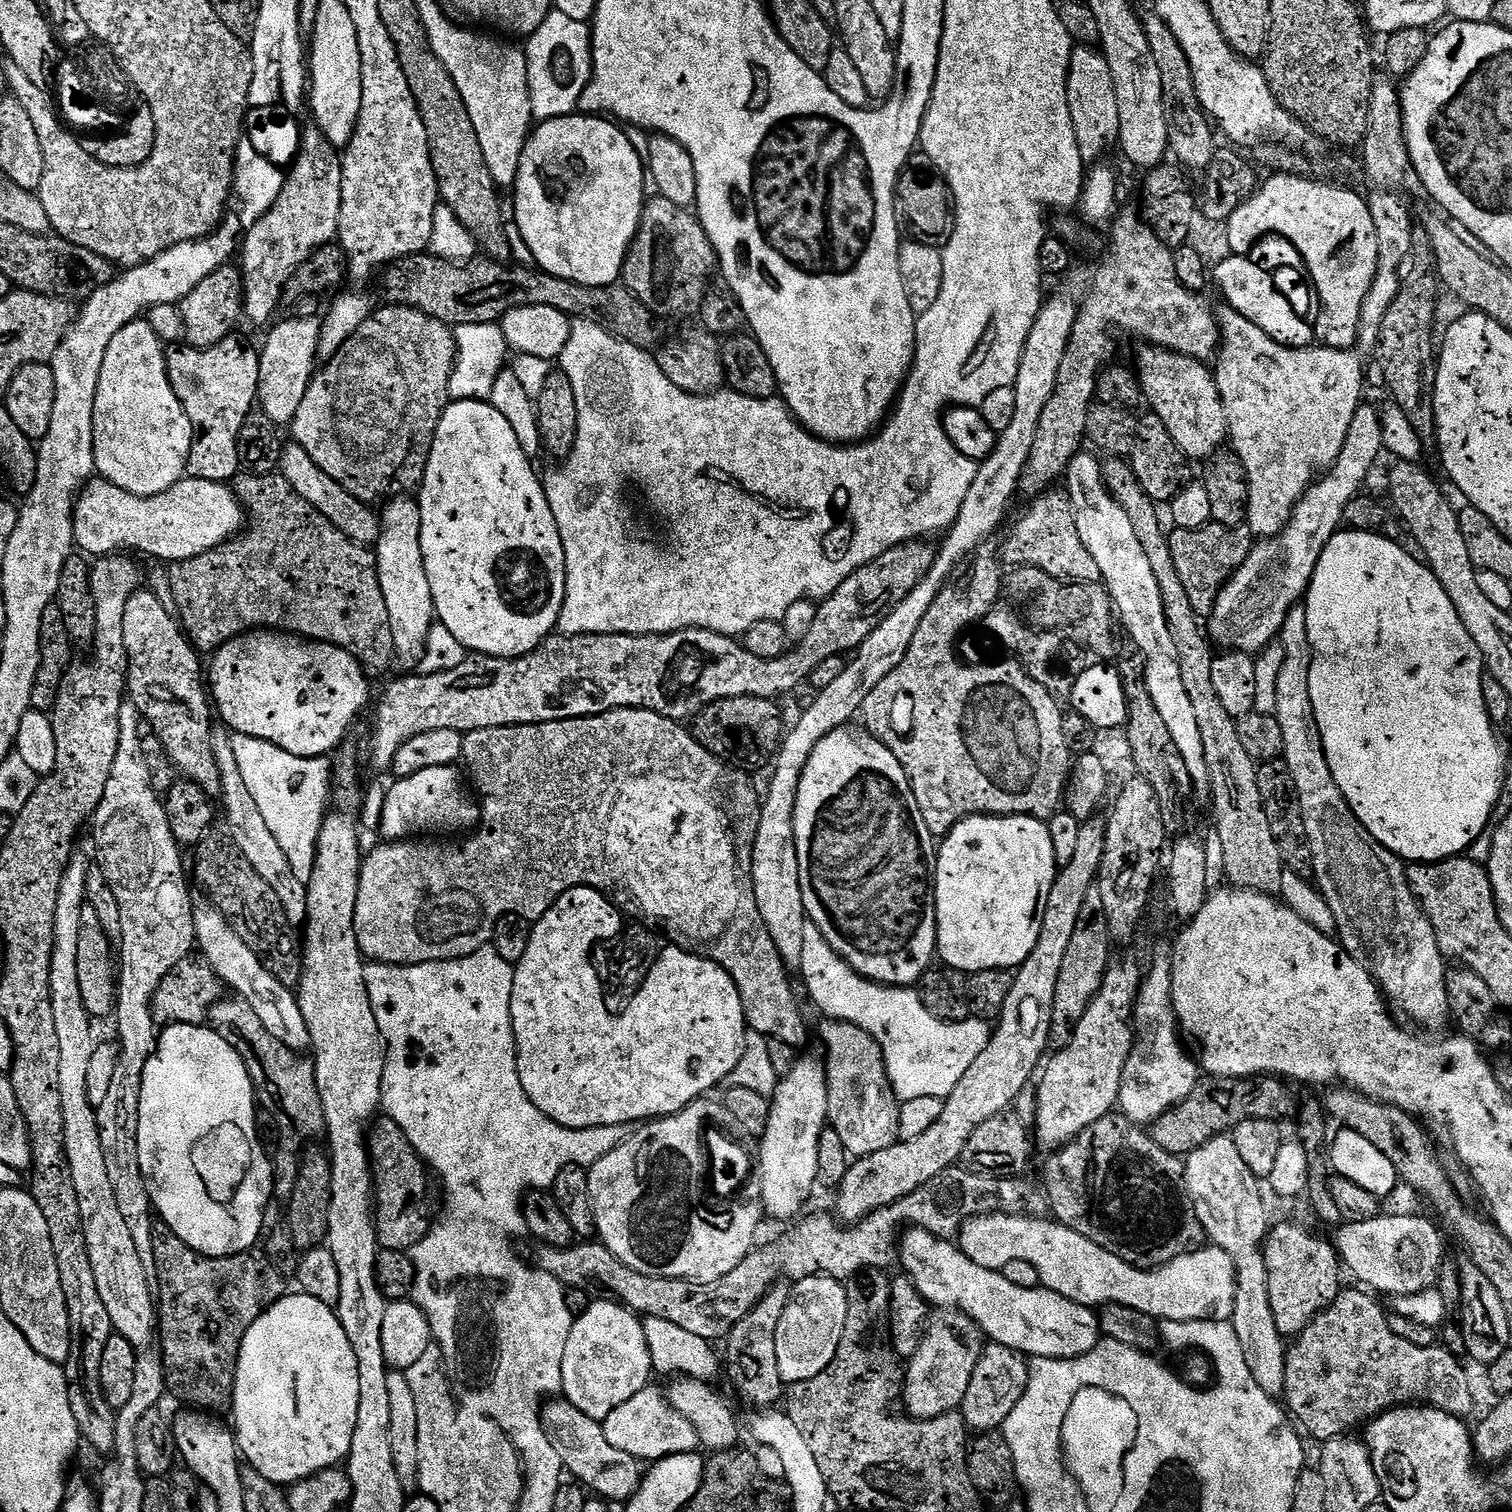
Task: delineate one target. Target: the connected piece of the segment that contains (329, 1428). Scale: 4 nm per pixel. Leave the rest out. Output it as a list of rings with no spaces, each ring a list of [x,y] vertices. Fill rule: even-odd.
[[[285,1294],[277,1304],[270,1305],[244,1335],[240,1357],[236,1363],[236,1389],[232,1395],[230,1413],[231,1419],[236,1419],[234,1431],[238,1452],[246,1461],[247,1467],[258,1470],[262,1478],[270,1478],[270,1482],[281,1486],[291,1486],[310,1478],[316,1472],[335,1468],[341,1462],[347,1461],[350,1442],[354,1438],[354,1426],[358,1426],[358,1358],[354,1358],[354,1346],[350,1346],[350,1338],[346,1338],[346,1330],[342,1330],[342,1322],[337,1318],[333,1305],[318,1302],[318,1298],[313,1296],[295,1295]]]

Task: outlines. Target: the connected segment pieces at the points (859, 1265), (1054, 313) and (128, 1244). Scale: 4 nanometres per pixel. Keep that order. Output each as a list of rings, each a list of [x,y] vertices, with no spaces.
[[[953,1166],[942,1170],[942,1174],[930,1178],[930,1182],[906,1194],[906,1198],[894,1202],[889,1208],[872,1212],[855,1226],[845,1226],[832,1214],[805,1215],[797,1228],[770,1241],[765,1248],[757,1247],[749,1252],[742,1262],[738,1262],[738,1266],[734,1266],[734,1270],[730,1270],[730,1274],[709,1284],[647,1276],[626,1266],[626,1262],[618,1259],[603,1242],[577,1242],[571,1248],[540,1246],[537,1247],[534,1264],[558,1278],[565,1289],[577,1288],[580,1292],[603,1294],[641,1317],[662,1318],[666,1322],[674,1322],[674,1326],[682,1326],[682,1330],[690,1330],[690,1334],[698,1334],[698,1338],[716,1342],[719,1336],[720,1339],[727,1337],[729,1330],[750,1314],[750,1310],[758,1306],[758,1302],[777,1282],[795,1282],[822,1275],[847,1282],[865,1270],[887,1269],[891,1260],[893,1263],[898,1248],[898,1233],[905,1226],[925,1228],[935,1236],[952,1238],[970,1218],[988,1216],[992,1212],[1043,1217],[1050,1205],[1047,1195],[1037,1185],[1036,1188],[1028,1178],[989,1176],[986,1172]]]
[[[1052,296],[1049,300],[1047,297],[1041,303],[1038,318],[1034,322],[1034,326],[1030,326],[1030,338],[1026,338],[1026,346],[1022,350],[1022,358],[1018,366],[1018,378],[1016,383],[1012,385],[1015,399],[1014,418],[1010,421],[1010,426],[1006,426],[1006,430],[998,433],[992,453],[986,459],[979,461],[974,483],[971,484],[969,492],[966,493],[966,498],[962,501],[962,510],[958,510],[958,518],[952,523],[951,528],[947,529],[946,535],[943,537],[945,540],[938,544],[936,557],[930,566],[930,570],[918,582],[918,586],[914,586],[914,590],[910,590],[906,594],[906,598],[902,598],[902,602],[898,602],[898,606],[874,630],[874,634],[870,634],[870,638],[866,638],[860,643],[854,655],[845,663],[842,674],[838,674],[838,678],[834,678],[834,682],[830,682],[830,686],[821,688],[815,693],[816,701],[797,718],[796,725],[793,728],[791,725],[785,731],[780,747],[776,749],[774,763],[771,765],[771,768],[773,767],[772,777],[768,780],[768,793],[766,791],[763,793],[760,805],[758,838],[754,838],[754,854],[752,855],[752,877],[754,878],[754,898],[758,898],[758,914],[761,915],[762,922],[766,922],[766,930],[770,932],[770,938],[774,940],[774,946],[778,948],[778,954],[786,962],[799,961],[802,954],[802,926],[806,923],[804,903],[802,902],[802,886],[798,874],[798,850],[794,842],[794,822],[792,821],[794,818],[794,802],[798,796],[798,782],[802,780],[802,770],[806,766],[806,762],[810,760],[810,754],[814,750],[814,746],[826,734],[830,734],[836,728],[845,727],[851,721],[848,719],[855,712],[857,715],[861,711],[870,690],[874,690],[874,686],[878,686],[878,682],[882,682],[882,678],[886,678],[886,674],[890,674],[890,670],[894,670],[898,666],[898,662],[902,662],[902,658],[906,658],[906,650],[910,650],[910,642],[914,642],[914,634],[918,634],[918,626],[922,626],[922,618],[926,618],[926,610],[930,610],[934,598],[938,598],[941,588],[947,584],[948,577],[951,576],[954,569],[964,563],[968,556],[983,545],[980,543],[1003,520],[1004,514],[1012,502],[1012,495],[1017,495],[1020,479],[1024,476],[1024,467],[1028,464],[1030,446],[1034,444],[1034,437],[1038,432],[1038,421],[1042,418],[1042,410],[1046,410],[1046,402],[1050,402],[1050,394],[1054,394],[1058,370],[1062,366],[1062,354],[1066,354],[1066,346],[1070,342],[1070,334],[1074,330],[1077,311],[1078,300],[1075,300],[1072,296]]]
[[[73,851],[64,868],[62,880],[58,886],[57,906],[54,909],[54,946],[50,958],[50,1010],[54,1010],[54,1035],[58,1038],[58,1095],[62,1098],[62,1122],[64,1123],[64,1153],[70,1162],[70,1178],[74,1178],[74,1190],[78,1194],[78,1210],[82,1214],[82,1226],[86,1234],[86,1250],[90,1254],[90,1266],[94,1266],[94,1282],[98,1282],[98,1295],[106,1305],[106,1314],[110,1314],[110,1322],[115,1335],[126,1338],[138,1350],[144,1350],[153,1343],[158,1332],[158,1304],[154,1299],[154,1290],[146,1282],[146,1270],[142,1270],[142,1258],[138,1258],[138,1250],[134,1246],[134,1238],[122,1219],[118,1210],[118,1202],[114,1198],[114,1189],[110,1187],[110,1177],[106,1174],[106,1158],[102,1154],[102,1141],[98,1138],[98,1122],[96,1110],[86,1094],[86,1073],[90,1066],[90,1058],[94,1058],[94,1050],[98,1037],[92,1033],[94,1017],[86,1010],[86,1002],[82,1002],[82,989],[78,987],[78,934],[82,930],[82,910],[86,907],[86,874],[90,860]]]

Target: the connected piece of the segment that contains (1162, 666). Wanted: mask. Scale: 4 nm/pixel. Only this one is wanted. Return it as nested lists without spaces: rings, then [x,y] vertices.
[[[1081,450],[1076,453],[1062,477],[1066,495],[1072,503],[1074,522],[1078,526],[1078,538],[1082,538],[1082,546],[1090,550],[1090,558],[1098,562],[1101,581],[1112,598],[1119,623],[1123,631],[1125,628],[1132,635],[1132,640],[1140,651],[1144,685],[1162,722],[1166,722],[1166,730],[1170,730],[1170,738],[1174,738],[1174,746],[1178,746],[1178,754],[1182,754],[1182,762],[1186,762],[1186,770],[1192,779],[1195,795],[1207,797],[1212,787],[1202,750],[1202,734],[1198,731],[1194,705],[1186,695],[1186,686],[1182,686],[1178,650],[1174,650],[1174,638],[1170,634],[1170,626],[1166,626],[1166,614],[1162,606],[1162,594],[1158,590],[1158,580],[1150,570],[1150,562],[1146,559],[1142,544],[1134,535],[1134,526],[1130,526],[1130,518],[1126,518],[1126,512],[1122,510],[1122,506],[1118,506],[1118,502],[1106,486],[1101,461],[1099,459],[1096,461],[1097,457],[1091,451],[1088,451],[1089,453],[1087,451]]]

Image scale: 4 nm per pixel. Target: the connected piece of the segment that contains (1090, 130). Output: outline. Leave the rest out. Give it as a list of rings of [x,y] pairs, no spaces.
[[[1073,47],[1066,98],[1070,102],[1070,122],[1074,122],[1074,138],[1078,138],[1080,157],[1084,159],[1085,165],[1095,165],[1099,161],[1096,159],[1120,139],[1120,115],[1118,94],[1114,94],[1114,74],[1110,74],[1108,60],[1099,47]]]

